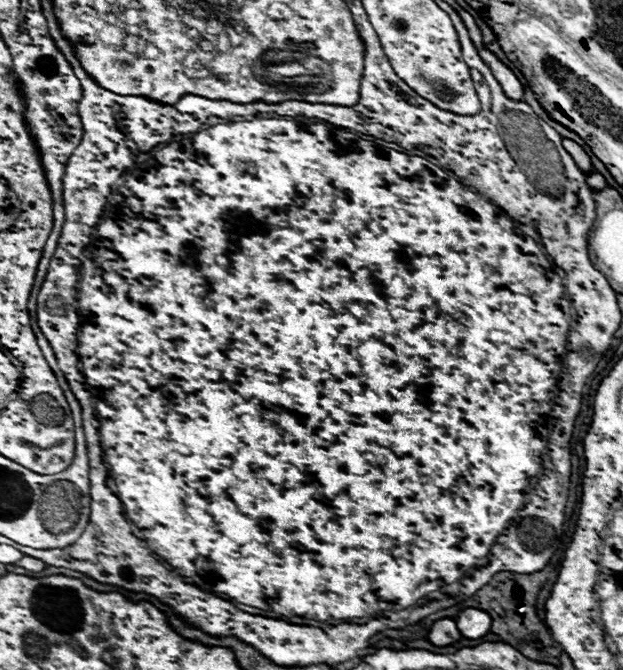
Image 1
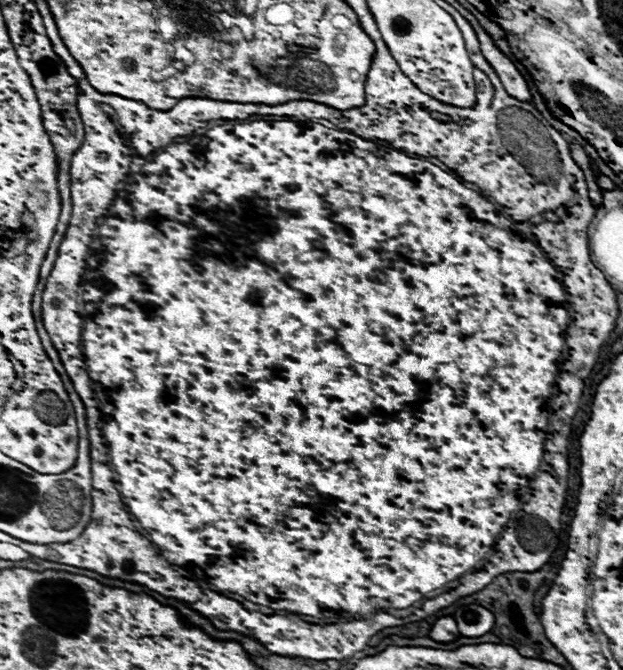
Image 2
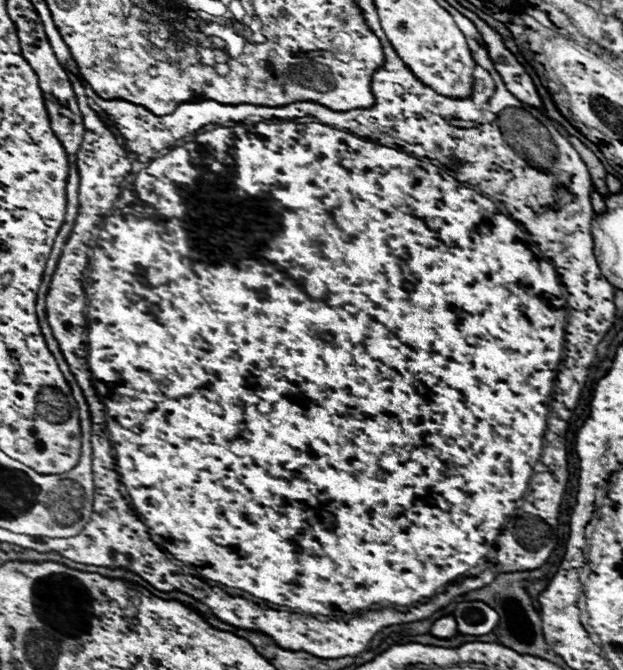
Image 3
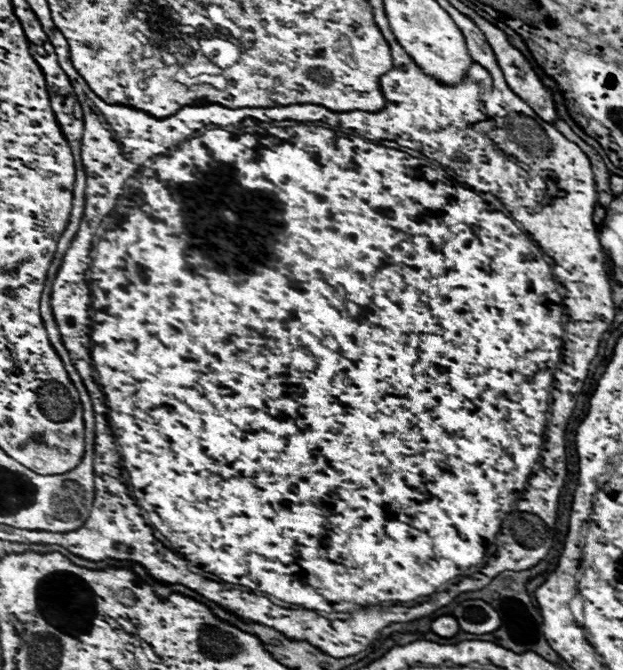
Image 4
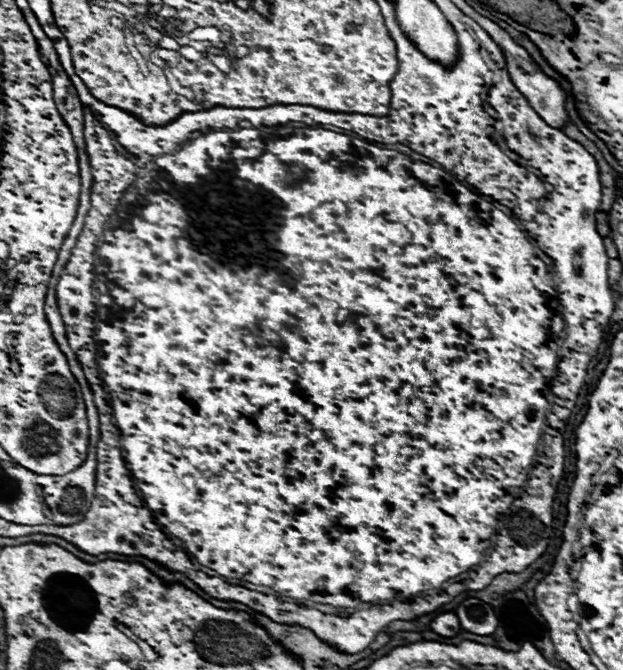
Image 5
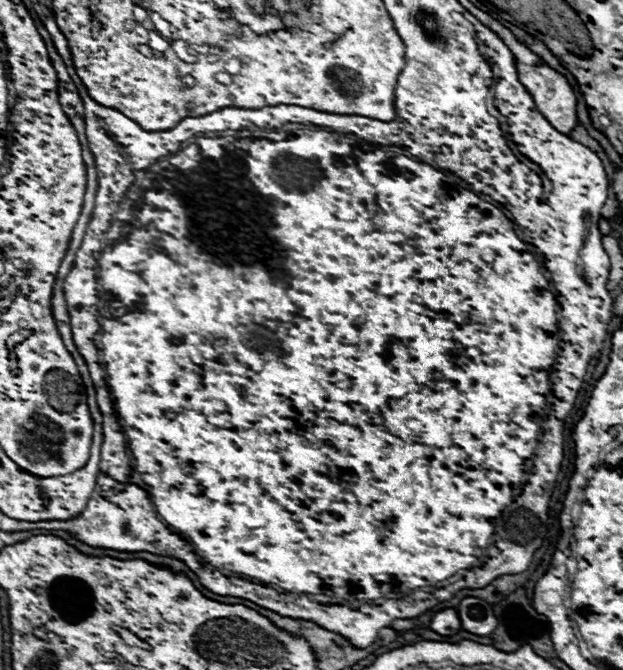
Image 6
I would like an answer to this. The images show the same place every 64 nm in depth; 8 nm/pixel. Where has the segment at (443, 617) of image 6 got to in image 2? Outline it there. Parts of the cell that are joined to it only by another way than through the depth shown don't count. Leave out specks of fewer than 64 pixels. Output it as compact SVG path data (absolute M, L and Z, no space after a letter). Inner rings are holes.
M444 616L444 618L436 620L436 624L432 626L428 636L432 640L436 640L436 642L452 642L452 640L456 640L460 636L460 632L458 632L456 620L452 616Z

